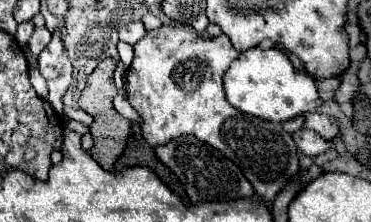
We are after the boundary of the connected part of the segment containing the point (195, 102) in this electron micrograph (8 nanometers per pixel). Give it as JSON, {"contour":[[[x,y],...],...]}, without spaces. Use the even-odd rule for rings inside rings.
{"contour":[[[164,24],[134,44],[130,74],[126,72],[126,94],[128,102],[144,120],[142,136],[150,146],[160,146],[182,134],[194,134],[240,166],[258,198],[272,202],[300,170],[296,144],[282,124],[248,116],[226,102],[222,78],[230,62],[238,56],[240,52],[234,50],[226,34],[202,38],[188,26]]]}

